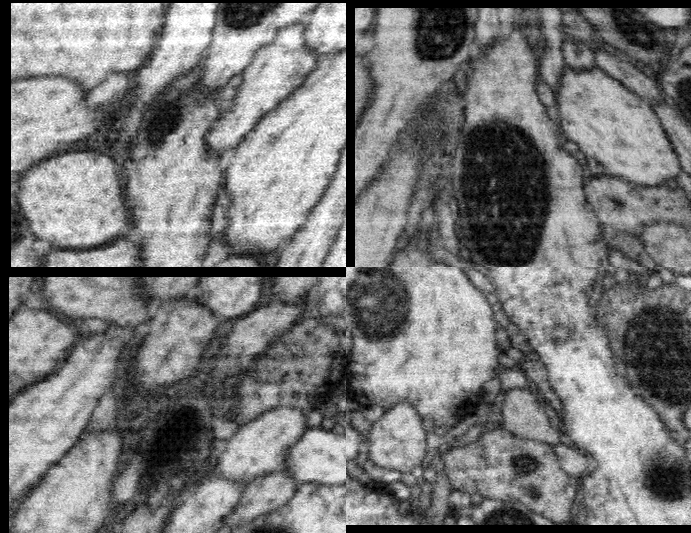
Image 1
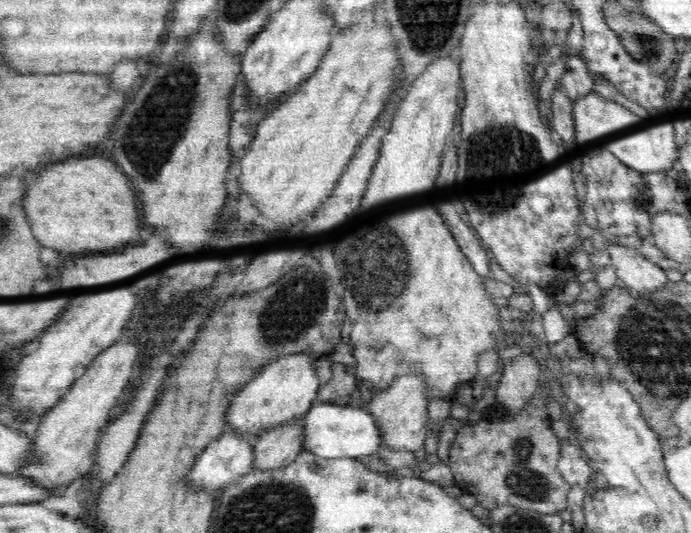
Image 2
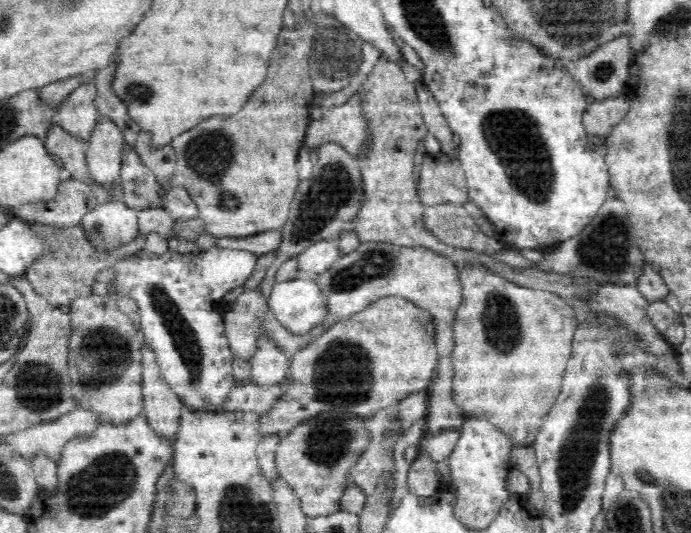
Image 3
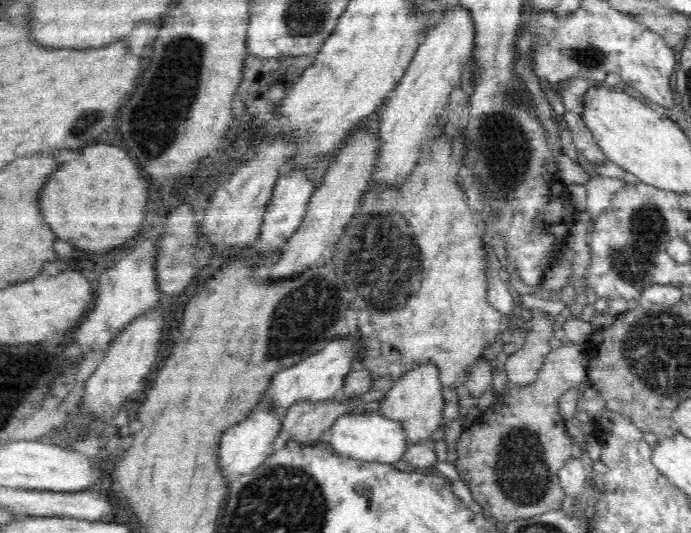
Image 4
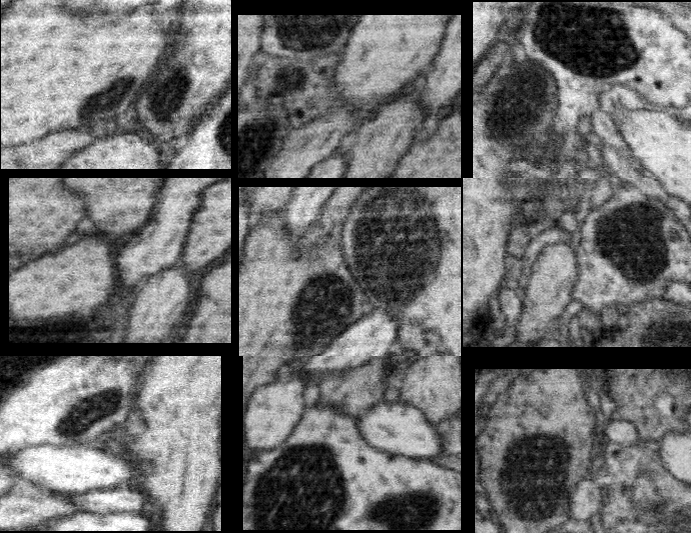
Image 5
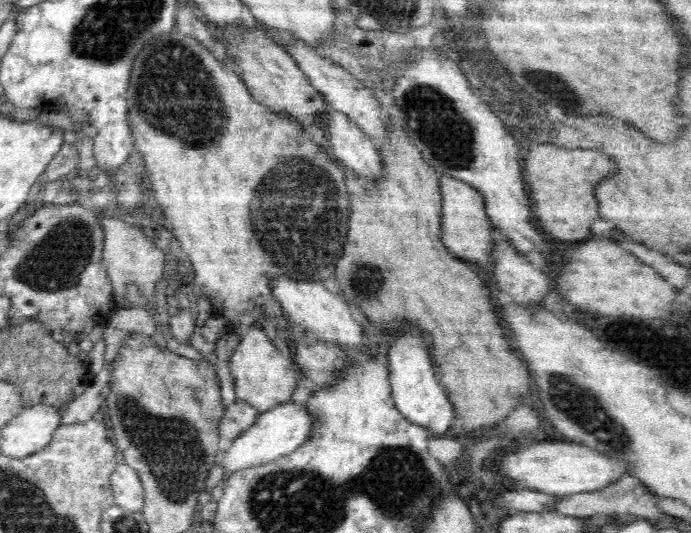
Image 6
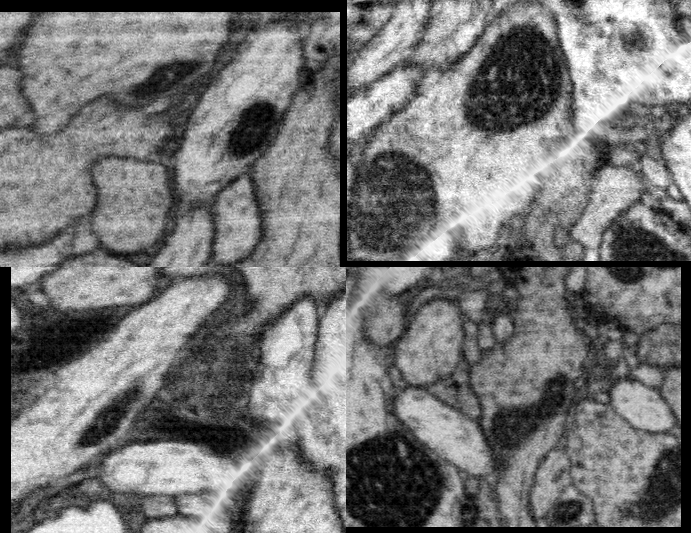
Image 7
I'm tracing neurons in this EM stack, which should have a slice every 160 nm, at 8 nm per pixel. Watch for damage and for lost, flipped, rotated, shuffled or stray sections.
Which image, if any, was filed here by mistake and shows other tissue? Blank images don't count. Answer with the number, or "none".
3

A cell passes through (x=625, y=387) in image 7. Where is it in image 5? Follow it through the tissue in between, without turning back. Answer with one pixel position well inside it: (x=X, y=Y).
(x=683, y=454)

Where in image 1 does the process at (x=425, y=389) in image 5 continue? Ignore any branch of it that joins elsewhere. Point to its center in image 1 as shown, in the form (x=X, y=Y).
(x=398, y=442)

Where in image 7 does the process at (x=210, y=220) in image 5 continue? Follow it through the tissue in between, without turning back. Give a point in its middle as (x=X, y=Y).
(x=238, y=222)

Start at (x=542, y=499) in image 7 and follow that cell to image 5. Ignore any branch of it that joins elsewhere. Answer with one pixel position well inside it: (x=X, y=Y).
(x=586, y=499)

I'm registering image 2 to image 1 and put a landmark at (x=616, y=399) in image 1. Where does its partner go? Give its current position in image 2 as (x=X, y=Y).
(x=614, y=399)

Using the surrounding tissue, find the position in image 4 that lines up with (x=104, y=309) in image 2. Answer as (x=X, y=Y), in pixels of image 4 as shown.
(x=109, y=326)

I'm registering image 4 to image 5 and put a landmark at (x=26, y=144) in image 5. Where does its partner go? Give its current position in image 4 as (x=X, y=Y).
(x=25, y=154)

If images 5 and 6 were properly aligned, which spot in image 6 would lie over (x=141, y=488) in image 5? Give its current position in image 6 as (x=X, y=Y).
(x=539, y=491)

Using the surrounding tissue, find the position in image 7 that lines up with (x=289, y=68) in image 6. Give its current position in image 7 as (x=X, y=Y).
(x=397, y=67)

